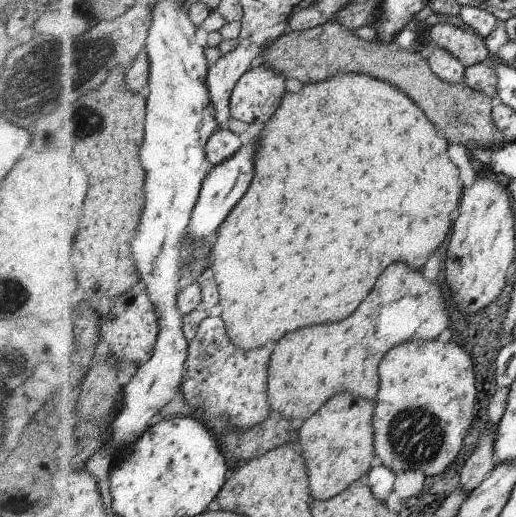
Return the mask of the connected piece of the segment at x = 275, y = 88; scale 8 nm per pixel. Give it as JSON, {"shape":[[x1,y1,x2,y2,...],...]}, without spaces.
{"shape":[[259,62,237,83,231,99,232,116,249,124,267,124,284,103,286,83,288,78,282,72]]}

